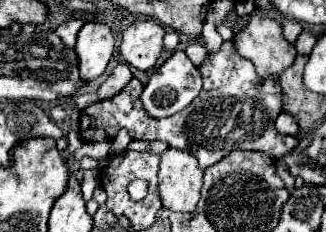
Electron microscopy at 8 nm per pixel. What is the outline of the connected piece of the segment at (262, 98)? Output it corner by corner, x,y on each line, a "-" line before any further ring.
224,41
218,53
208,53
198,67
204,87
202,93
180,113
168,119
154,119
142,107
140,95
144,89
138,79
132,79
116,97
94,103
82,111
80,135
86,141
112,139
122,127
126,127
132,139
142,141
166,141
170,147
190,151
202,169
218,163
230,151
262,151
272,159
280,159
284,153
296,147
298,139
276,131
274,121
282,113
282,87
278,79
266,81
256,77
252,61
240,57
232,41

